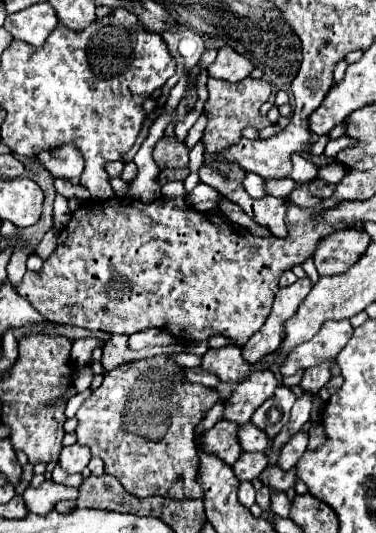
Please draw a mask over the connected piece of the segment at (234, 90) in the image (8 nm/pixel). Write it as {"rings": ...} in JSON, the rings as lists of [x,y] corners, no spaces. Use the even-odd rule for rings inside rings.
{"rings":[[[209,78],[209,100],[205,102],[205,114],[209,118],[209,124],[205,128],[205,136],[203,136],[203,144],[205,144],[205,164],[209,166],[217,166],[221,172],[225,172],[229,178],[237,180],[237,182],[243,182],[243,176],[245,176],[245,170],[241,170],[239,166],[227,166],[225,162],[219,162],[215,158],[215,154],[219,150],[225,150],[227,146],[235,144],[239,138],[241,138],[241,130],[245,126],[255,126],[260,131],[267,126],[271,126],[269,118],[261,116],[259,114],[259,108],[269,100],[271,96],[271,84],[267,80],[255,80],[255,78],[245,78],[243,82],[239,84],[229,84],[229,82],[223,82],[223,80],[215,80],[215,78]]]}

